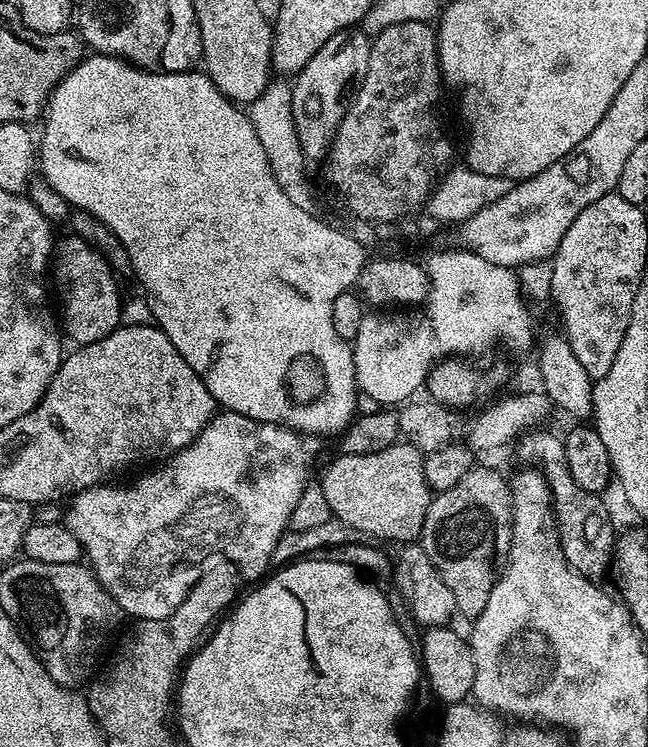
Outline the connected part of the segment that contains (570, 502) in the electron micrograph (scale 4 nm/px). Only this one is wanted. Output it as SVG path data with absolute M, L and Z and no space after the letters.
M528 430L519 437L518 456L524 459L523 463L528 466L535 466L540 469L541 474L546 478L546 482L552 491L552 507L556 510L556 525L558 526L558 538L562 542L562 554L566 554L566 562L574 566L582 575L590 580L599 581L600 575L607 573L612 567L612 554L616 550L616 537L618 528L612 525L612 516L608 513L606 505L600 501L601 497L595 492L582 490L578 482L574 482L570 475L570 466L566 462L566 450L563 439L552 432L542 432L543 430Z

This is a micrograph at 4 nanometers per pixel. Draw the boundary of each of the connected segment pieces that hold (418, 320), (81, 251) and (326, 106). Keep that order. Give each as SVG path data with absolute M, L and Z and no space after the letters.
M380 310L373 312L373 316L365 315L362 330L351 341L356 387L382 406L399 406L425 387L434 363L432 355L438 352L434 331L427 315L419 316L416 310L396 310L393 316L383 316Z
M75 234L67 235L61 240L59 237L54 248L54 276L56 272L56 288L60 291L58 312L62 317L63 335L69 341L72 339L73 345L79 346L98 342L115 328L121 327L122 297L116 285L118 277L106 257Z
M363 27L338 30L306 62L306 66L295 73L292 84L292 113L298 142L302 146L305 161L323 161L336 137L338 126L346 114L352 97L360 89L362 78L366 78L366 66L370 66L372 40Z

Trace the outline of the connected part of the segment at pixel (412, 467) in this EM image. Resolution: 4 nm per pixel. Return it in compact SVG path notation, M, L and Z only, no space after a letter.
M407 442L377 452L340 454L318 480L318 487L335 519L362 530L362 534L374 534L386 542L397 540L397 545L403 546L423 533L426 510L434 495L426 482L424 458L425 453Z

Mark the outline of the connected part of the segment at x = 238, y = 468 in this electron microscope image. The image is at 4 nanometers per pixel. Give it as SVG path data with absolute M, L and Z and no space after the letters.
M217 411L216 415L202 430L202 434L198 434L198 438L190 446L186 446L181 452L175 453L167 462L161 463L157 467L161 467L157 472L152 472L149 476L144 476L141 480L126 485L125 488L97 486L88 488L85 492L76 493L70 500L72 509L69 512L67 509L63 513L62 523L64 527L70 530L70 534L74 534L74 538L78 538L78 542L84 547L84 554L92 573L96 575L101 586L111 594L114 602L118 602L121 613L125 617L132 616L131 618L136 620L166 618L171 612L176 611L176 607L186 598L186 594L190 594L194 582L198 582L198 578L204 573L205 568L213 563L214 558L234 558L234 563L245 581L259 581L269 571L274 546L278 546L278 542L283 538L285 532L289 531L294 506L298 506L298 498L302 498L305 488L309 487L310 484L310 480L308 480L308 452L304 449L303 442L305 443L301 433L294 432L291 428L284 428L280 424L258 422L254 418L246 418L237 412Z

